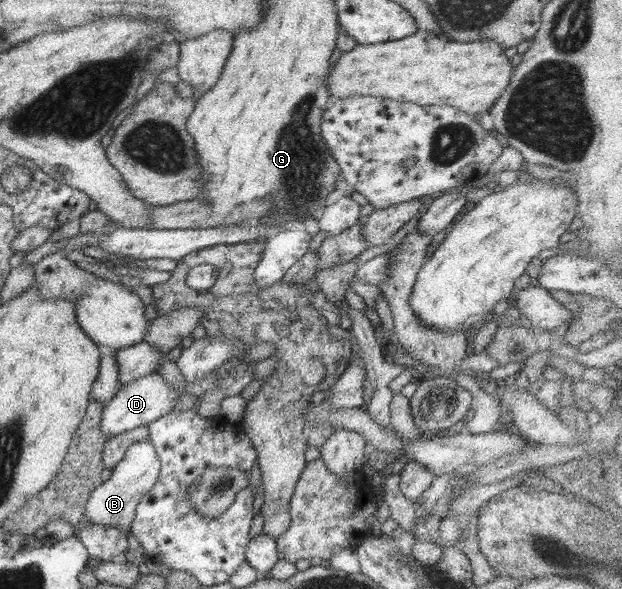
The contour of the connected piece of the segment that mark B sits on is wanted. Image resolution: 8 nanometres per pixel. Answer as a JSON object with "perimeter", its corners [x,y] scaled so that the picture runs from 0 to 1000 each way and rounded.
{"perimeter":[[[230,747],[227,752],[214,752],[199,779],[180,795],[175,813],[153,829],[138,854],[133,883],[121,896],[117,910],[122,913],[135,891],[169,891],[175,896],[207,902],[207,895],[217,881],[220,856],[227,846],[249,823],[259,798],[259,783],[249,766],[243,747]]]}

